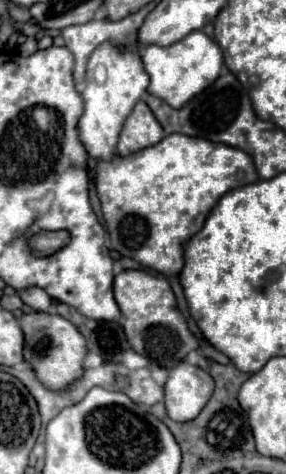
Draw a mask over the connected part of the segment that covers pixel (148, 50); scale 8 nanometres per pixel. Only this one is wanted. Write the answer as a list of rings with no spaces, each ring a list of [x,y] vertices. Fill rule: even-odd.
[[[202,30],[190,32],[186,38],[174,42],[172,46],[146,46],[142,52],[142,64],[150,78],[148,92],[176,110],[184,108],[194,96],[202,94],[208,86],[212,86],[224,70],[222,48]]]

